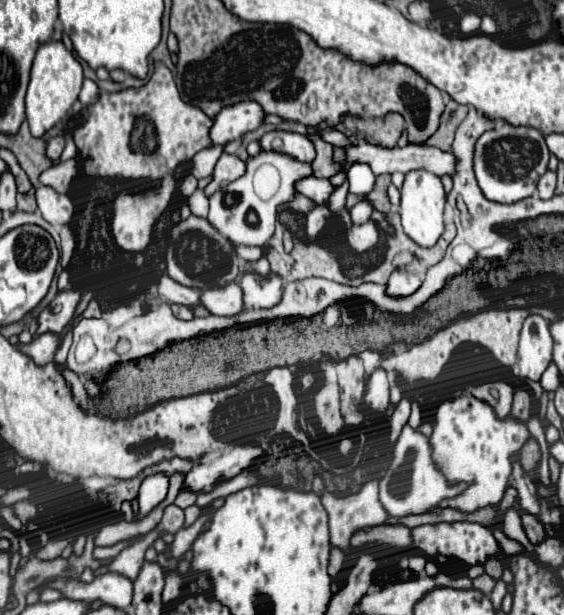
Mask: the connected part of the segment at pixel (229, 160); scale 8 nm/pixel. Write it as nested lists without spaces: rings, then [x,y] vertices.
[[[224,152],[224,154],[220,156],[218,164],[216,164],[212,182],[206,186],[206,194],[212,196],[216,190],[220,190],[220,188],[224,188],[226,184],[230,184],[232,180],[240,178],[244,172],[246,172],[244,160],[240,160],[240,158],[234,156],[234,154],[226,154],[226,152]]]

